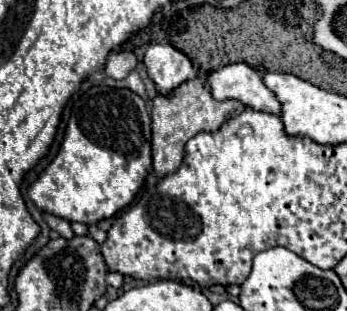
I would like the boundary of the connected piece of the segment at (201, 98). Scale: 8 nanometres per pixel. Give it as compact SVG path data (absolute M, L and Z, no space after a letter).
M201 74L195 80L189 80L173 90L169 98L157 96L153 100L151 108L151 120L153 120L153 172L163 178L167 174L173 174L177 166L181 166L181 158L185 158L185 142L193 138L195 134L203 130L217 130L223 122L229 118L241 114L247 106L237 100L215 100L209 90L209 80L205 74Z

